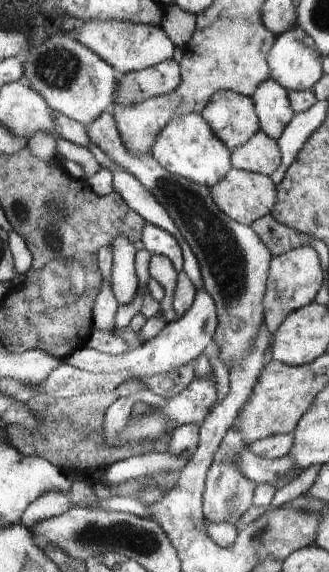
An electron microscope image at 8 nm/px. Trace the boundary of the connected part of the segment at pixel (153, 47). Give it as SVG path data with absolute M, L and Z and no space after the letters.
M84 21L75 39L96 52L107 63L111 63L120 74L143 71L164 61L173 59L176 44L162 27L136 24L130 21Z

